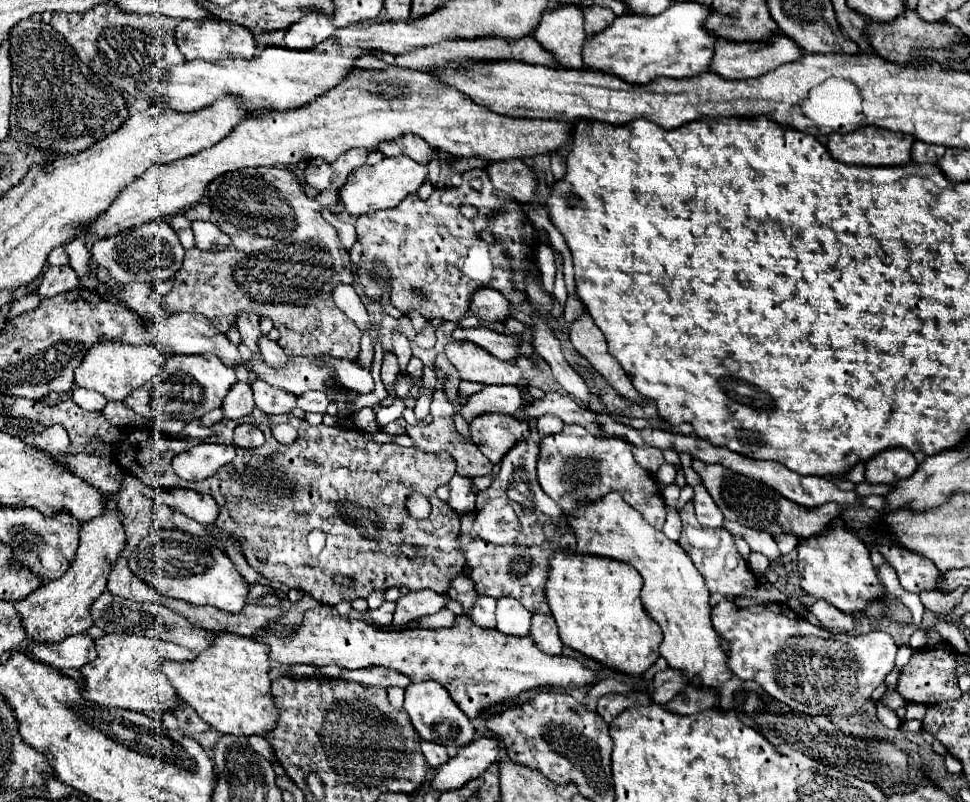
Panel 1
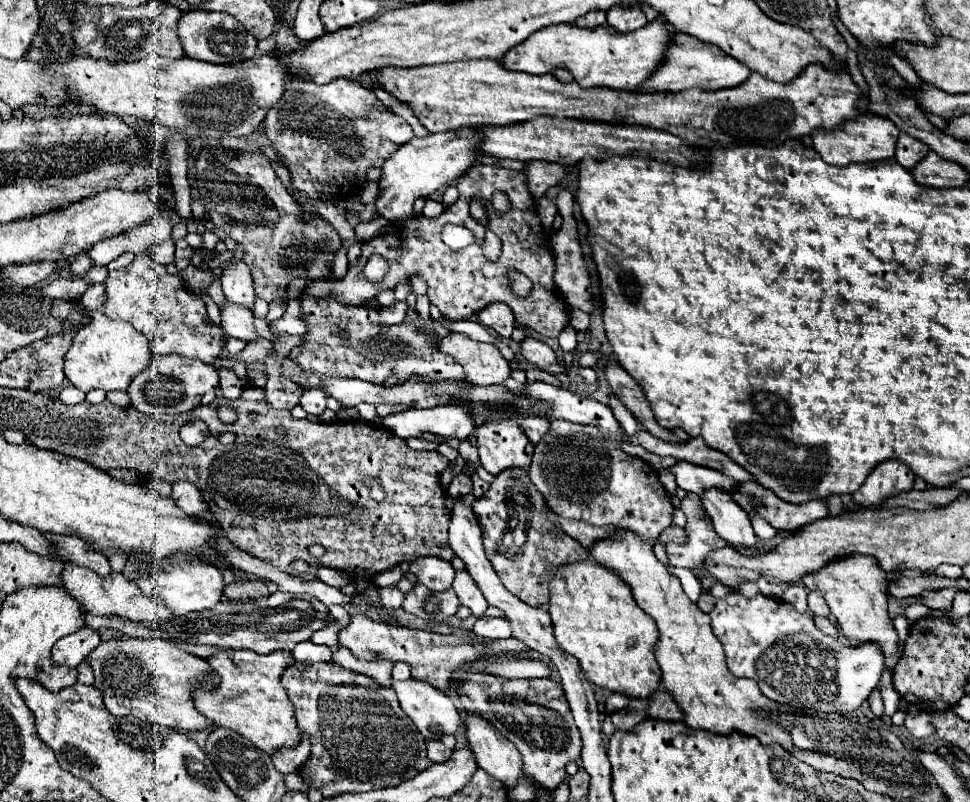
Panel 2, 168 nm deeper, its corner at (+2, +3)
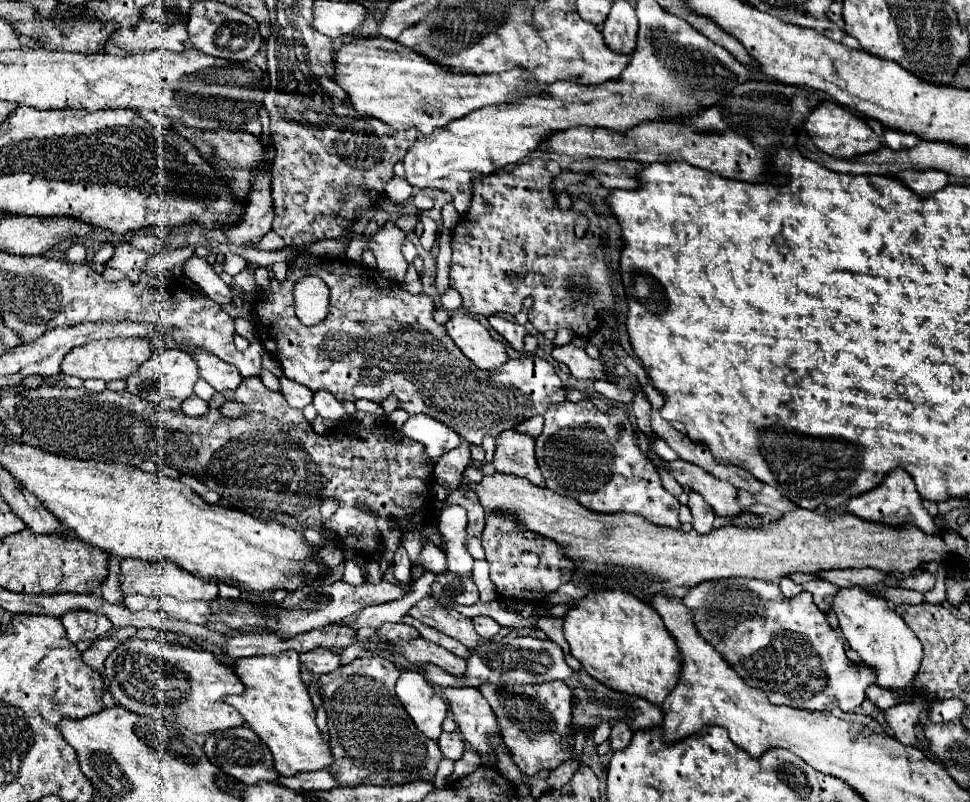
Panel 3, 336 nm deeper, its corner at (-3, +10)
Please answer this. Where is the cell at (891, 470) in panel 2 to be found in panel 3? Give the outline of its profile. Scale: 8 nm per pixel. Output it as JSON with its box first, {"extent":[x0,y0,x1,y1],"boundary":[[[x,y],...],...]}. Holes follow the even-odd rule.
{"extent":[846,468,936,532],"boundary":[[[894,468],[892,472],[886,474],[886,478],[880,486],[872,488],[870,492],[864,492],[860,496],[850,498],[848,504],[846,504],[846,512],[852,512],[852,514],[856,514],[860,518],[866,518],[866,520],[884,522],[884,524],[902,524],[906,520],[912,520],[924,532],[936,532],[934,520],[922,508],[922,500],[920,500],[920,494],[918,494],[916,486],[914,486],[914,480],[904,468]]]}

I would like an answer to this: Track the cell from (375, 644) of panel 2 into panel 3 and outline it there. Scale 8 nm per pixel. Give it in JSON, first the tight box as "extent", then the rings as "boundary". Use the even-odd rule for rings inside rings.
{"extent":[376,622,420,642],"boundary":[[[384,622],[382,628],[378,628],[376,636],[382,638],[382,640],[388,640],[388,642],[396,642],[396,640],[414,640],[414,638],[418,638],[420,634],[418,634],[418,630],[412,628],[412,626]]]}

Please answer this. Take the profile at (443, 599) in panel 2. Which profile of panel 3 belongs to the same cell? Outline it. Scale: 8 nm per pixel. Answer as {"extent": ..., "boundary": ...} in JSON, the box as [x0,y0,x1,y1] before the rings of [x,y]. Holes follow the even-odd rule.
{"extent":[430,572,478,608],"boundary":[[[454,572],[438,574],[434,584],[432,584],[432,592],[430,594],[444,608],[452,608],[454,604],[470,606],[470,604],[478,602],[476,584],[470,578],[464,580],[462,576],[456,576]]]}

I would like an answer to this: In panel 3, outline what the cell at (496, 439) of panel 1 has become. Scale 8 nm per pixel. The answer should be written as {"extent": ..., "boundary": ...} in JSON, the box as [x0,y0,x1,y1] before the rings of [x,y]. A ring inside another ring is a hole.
{"extent":[492,428,544,486],"boundary":[[[510,428],[496,436],[496,452],[492,460],[496,472],[528,478],[532,484],[544,486],[542,472],[534,456],[534,438]]]}

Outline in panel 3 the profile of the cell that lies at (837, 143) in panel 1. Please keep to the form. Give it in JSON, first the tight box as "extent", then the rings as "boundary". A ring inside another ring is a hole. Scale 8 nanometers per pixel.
{"extent":[806,100,882,158],"boundary":[[[834,100],[822,102],[812,112],[812,116],[806,120],[806,132],[822,152],[836,156],[836,158],[852,158],[852,156],[876,152],[876,150],[882,148],[882,142],[874,136],[874,132],[866,124],[866,120],[862,116],[858,116],[856,112],[852,112],[850,108],[840,106]]]}

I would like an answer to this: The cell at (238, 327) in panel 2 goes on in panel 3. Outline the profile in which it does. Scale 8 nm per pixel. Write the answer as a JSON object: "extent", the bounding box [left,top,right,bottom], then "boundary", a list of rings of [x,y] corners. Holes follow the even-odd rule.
{"extent":[184,256,234,306],"boundary":[[[192,256],[184,264],[184,274],[194,284],[198,284],[204,290],[204,294],[208,298],[212,298],[216,304],[220,304],[220,306],[232,304],[234,306],[234,292],[232,292],[232,288],[212,270],[212,266],[204,258]]]}

